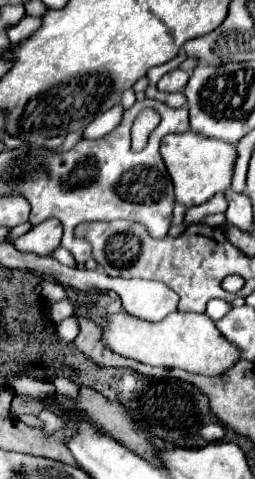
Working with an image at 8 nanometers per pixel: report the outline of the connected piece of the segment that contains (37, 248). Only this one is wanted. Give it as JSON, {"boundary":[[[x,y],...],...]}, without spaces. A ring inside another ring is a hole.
{"boundary":[[[44,220],[38,226],[16,240],[16,248],[22,252],[34,252],[38,256],[48,256],[60,246],[62,238],[62,224],[60,220]]]}

